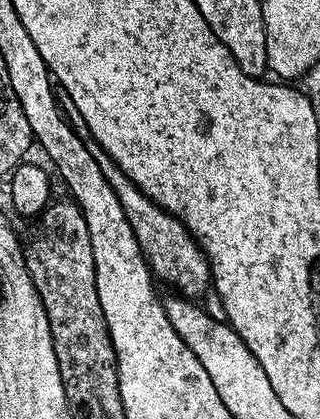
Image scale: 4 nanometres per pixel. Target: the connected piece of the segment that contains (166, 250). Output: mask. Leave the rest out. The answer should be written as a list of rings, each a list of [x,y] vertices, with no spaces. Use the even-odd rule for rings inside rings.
[[[87,141],[88,152],[98,162],[103,175],[107,177],[107,183],[111,185],[123,211],[127,216],[128,224],[135,233],[140,251],[143,252],[149,269],[154,278],[160,282],[173,285],[184,298],[199,299],[209,290],[212,284],[212,271],[205,252],[198,245],[194,236],[186,229],[181,219],[167,213],[157,203],[151,201],[129,177],[113,161],[109,154],[98,145],[97,142]]]

